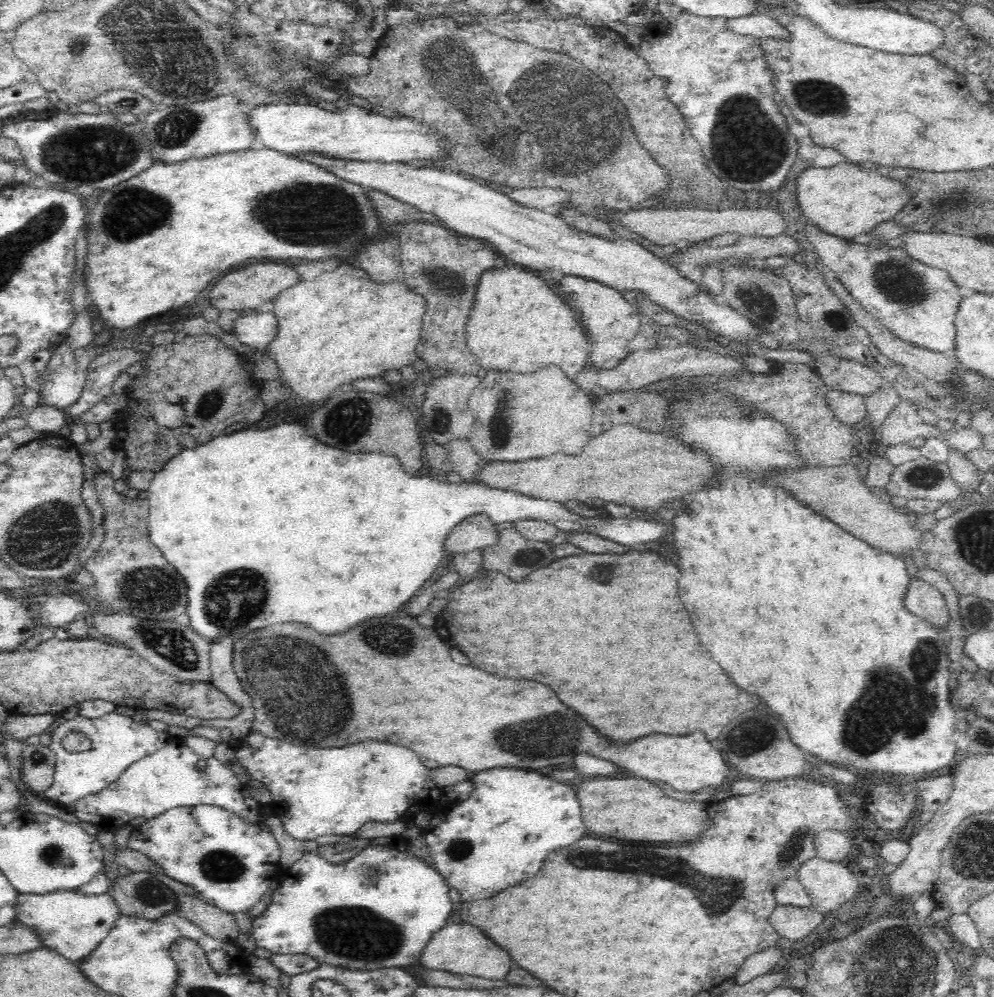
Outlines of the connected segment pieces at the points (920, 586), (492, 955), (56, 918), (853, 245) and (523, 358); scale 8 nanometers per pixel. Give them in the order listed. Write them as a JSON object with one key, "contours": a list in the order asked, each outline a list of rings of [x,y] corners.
{"contours":[[[[914,578],[906,592],[905,605],[910,613],[927,620],[933,627],[945,633],[950,615],[944,595],[938,588],[922,579]]],[[[466,922],[464,924],[446,923],[431,936],[430,942],[422,949],[417,964],[451,973],[464,973],[468,976],[502,980],[510,968],[510,958],[502,948],[498,948],[492,940],[488,940],[480,932],[478,926],[466,924]]],[[[80,889],[57,890],[41,895],[18,893],[15,911],[16,922],[30,927],[42,941],[42,946],[74,963],[88,956],[102,942],[120,914],[107,892],[90,894]]],[[[806,221],[804,232],[806,232],[806,238],[814,244],[815,253],[819,254],[822,266],[838,278],[868,312],[875,318],[878,316],[878,322],[887,327],[894,335],[916,347],[944,355],[947,355],[946,352],[950,352],[950,350],[956,350],[955,318],[965,291],[958,286],[956,281],[950,280],[950,276],[944,270],[922,264],[902,247],[893,248],[883,243],[878,248],[867,248],[866,243],[857,243],[822,231],[812,221]]],[[[508,261],[506,266],[492,265],[479,276],[466,321],[466,345],[486,370],[534,372],[546,364],[556,364],[570,378],[576,378],[579,372],[586,371],[586,364],[589,362],[589,342],[578,323],[579,319],[577,317],[576,320],[576,316],[574,318],[573,310],[552,290],[552,282]]]]}

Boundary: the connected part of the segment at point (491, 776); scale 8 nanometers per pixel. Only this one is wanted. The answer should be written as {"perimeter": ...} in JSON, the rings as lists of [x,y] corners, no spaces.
{"perimeter":[[[492,768],[492,770],[484,770],[484,772],[478,772],[472,781],[476,780],[476,788],[474,792],[470,794],[470,798],[466,800],[456,800],[448,804],[446,810],[438,812],[436,818],[433,818],[431,824],[426,830],[424,830],[424,837],[426,838],[427,850],[429,856],[434,860],[434,867],[438,873],[445,879],[449,886],[458,888],[460,892],[460,900],[462,902],[470,902],[470,900],[480,900],[480,898],[488,898],[492,894],[498,894],[502,888],[508,888],[512,886],[510,882],[524,882],[532,876],[538,874],[538,870],[542,868],[548,852],[556,850],[556,848],[562,848],[562,846],[570,846],[572,842],[580,840],[584,834],[586,834],[586,824],[584,824],[584,818],[582,818],[582,806],[578,802],[578,794],[574,788],[566,786],[566,784],[558,784],[546,776],[542,776],[540,772],[536,770],[524,770],[524,768]]]}

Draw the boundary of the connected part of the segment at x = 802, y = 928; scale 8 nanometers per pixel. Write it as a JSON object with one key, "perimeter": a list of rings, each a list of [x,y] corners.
{"perimeter":[[[778,904],[769,918],[776,932],[792,942],[808,936],[823,920],[824,916],[818,914],[811,905],[800,907],[791,904]]]}

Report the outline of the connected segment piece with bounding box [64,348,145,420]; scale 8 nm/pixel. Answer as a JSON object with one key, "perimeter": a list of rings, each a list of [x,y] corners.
{"perimeter":[[[114,348],[97,356],[87,368],[85,388],[80,399],[70,408],[64,409],[66,416],[72,420],[111,396],[112,386],[118,376],[143,360],[144,356],[138,348]]]}

